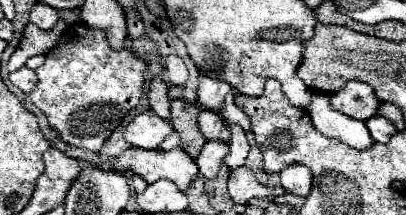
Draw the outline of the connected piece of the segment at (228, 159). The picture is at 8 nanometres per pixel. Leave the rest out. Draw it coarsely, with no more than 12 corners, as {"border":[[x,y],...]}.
{"border":[[230,125],[230,151],[224,163],[238,169],[248,157],[242,127]]}

